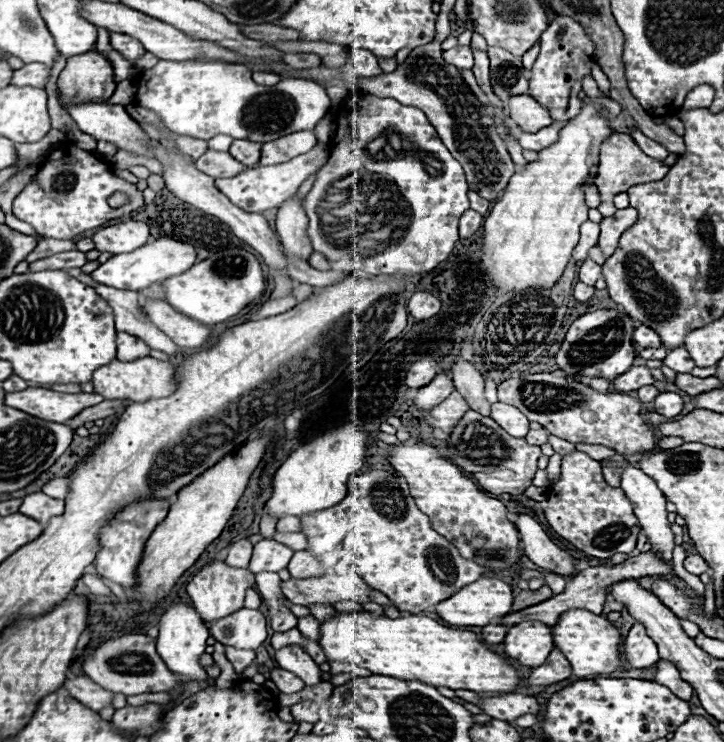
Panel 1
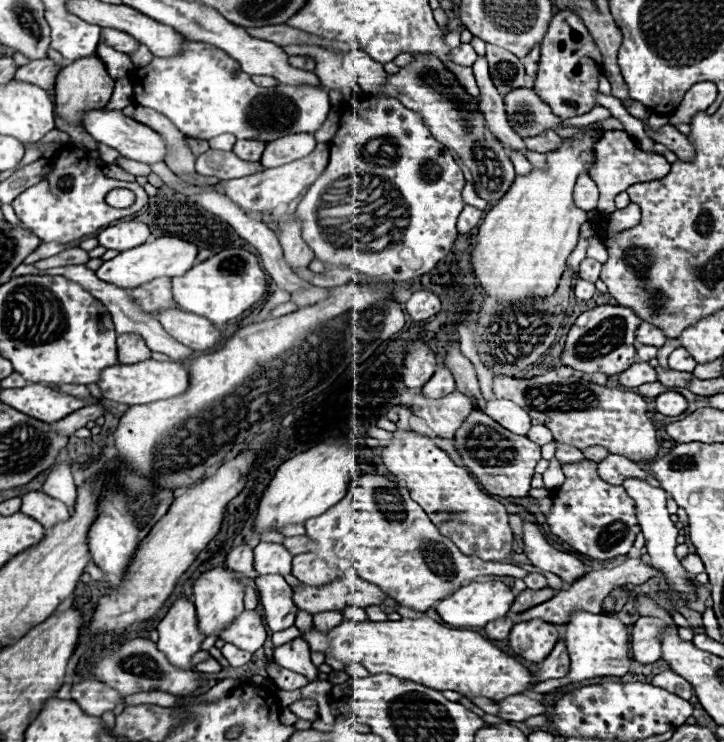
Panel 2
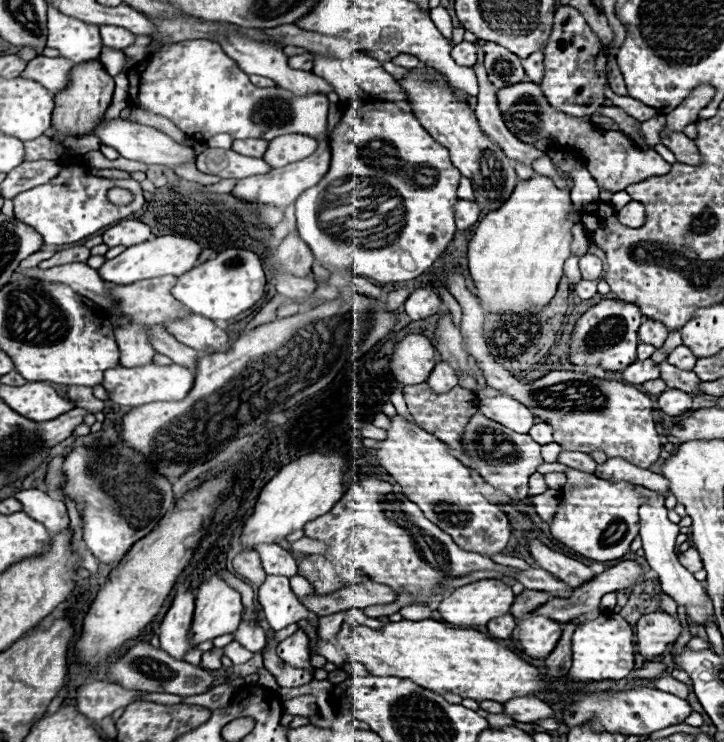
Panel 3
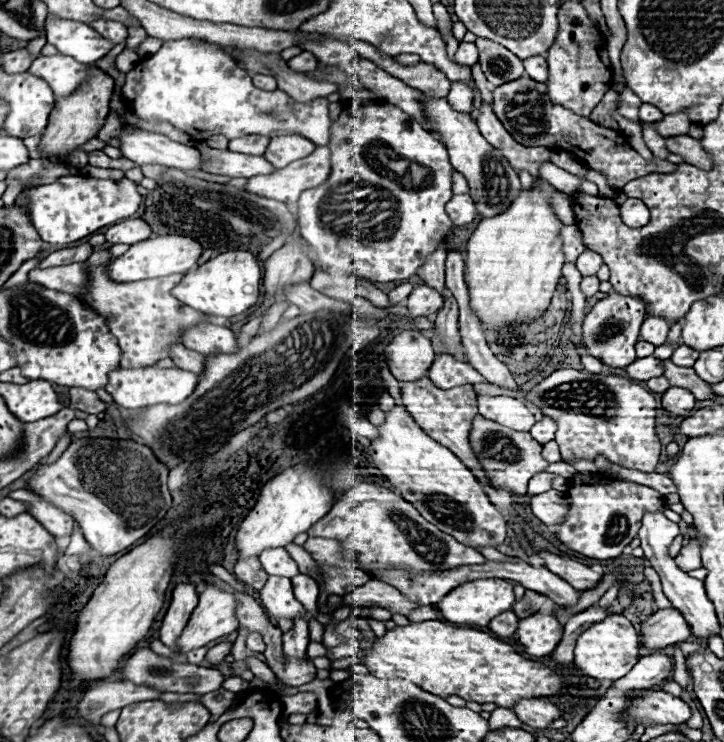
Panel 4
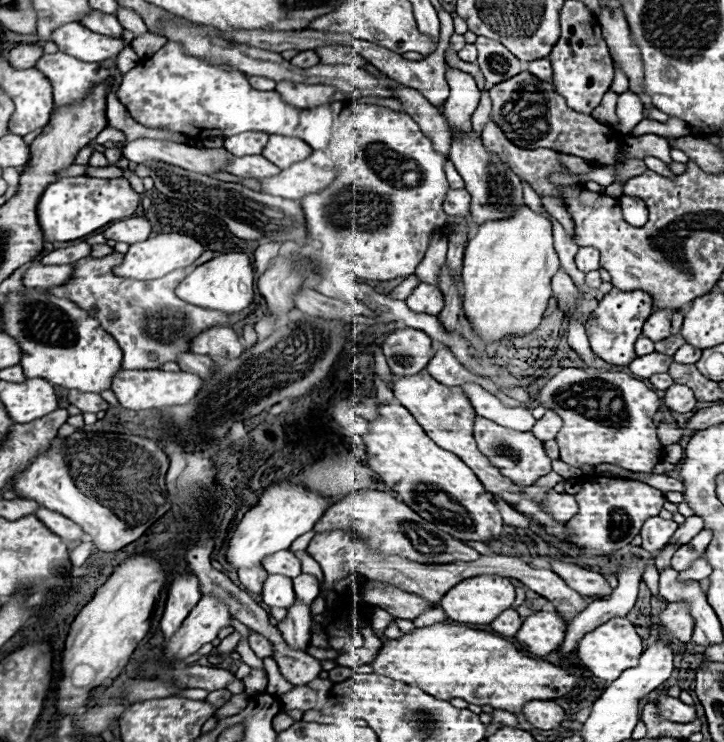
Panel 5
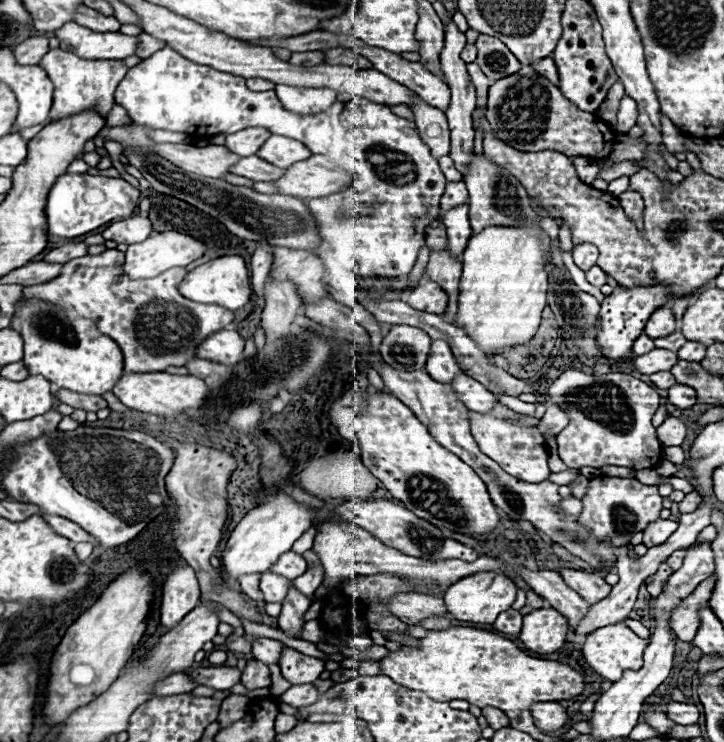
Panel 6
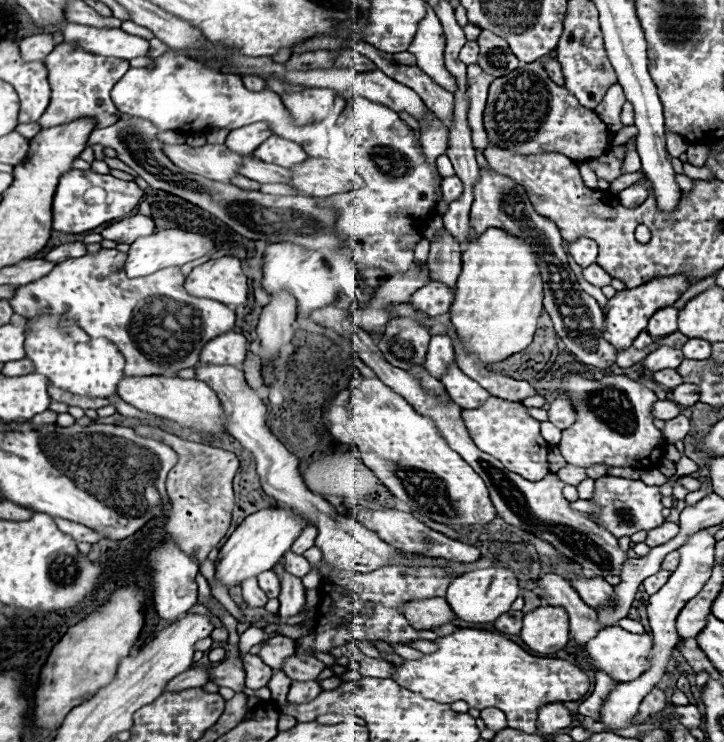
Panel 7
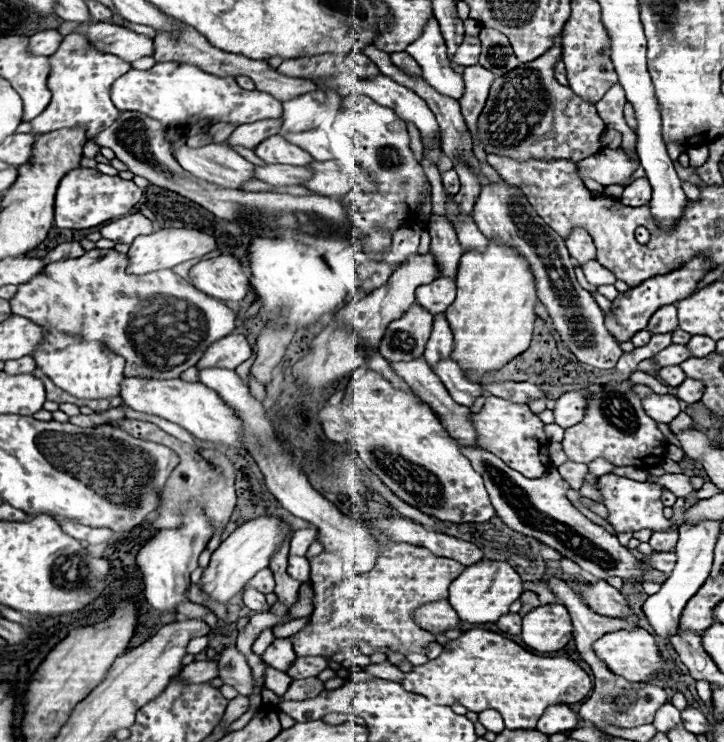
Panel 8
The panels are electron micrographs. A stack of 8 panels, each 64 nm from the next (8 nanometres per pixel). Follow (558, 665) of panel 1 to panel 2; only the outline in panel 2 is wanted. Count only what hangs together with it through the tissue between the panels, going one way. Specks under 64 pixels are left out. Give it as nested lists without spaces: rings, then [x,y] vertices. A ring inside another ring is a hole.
[[[558,642],[550,656],[540,664],[540,670],[536,672],[536,682],[546,682],[552,678],[564,678],[570,670],[570,658],[566,652],[564,642]]]

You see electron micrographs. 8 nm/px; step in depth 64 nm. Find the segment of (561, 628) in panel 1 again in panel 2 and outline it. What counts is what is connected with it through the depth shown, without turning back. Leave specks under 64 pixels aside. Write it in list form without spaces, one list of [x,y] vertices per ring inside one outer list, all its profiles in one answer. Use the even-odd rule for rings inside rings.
[[[576,610],[570,614],[570,620],[564,624],[562,640],[572,660],[570,674],[566,678],[537,683],[531,691],[547,693],[566,685],[566,682],[580,682],[580,680],[598,678],[598,676],[624,676],[630,668],[630,636],[626,632],[626,626],[614,616]]]

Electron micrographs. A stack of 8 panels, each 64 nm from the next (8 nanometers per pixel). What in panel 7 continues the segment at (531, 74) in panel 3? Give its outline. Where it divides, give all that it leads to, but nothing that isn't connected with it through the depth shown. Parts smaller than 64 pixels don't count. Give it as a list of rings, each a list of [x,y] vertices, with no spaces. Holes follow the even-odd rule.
[[[546,58],[546,60],[544,60],[544,70],[548,72],[548,76],[550,76],[558,86],[564,84],[564,76],[562,76],[562,68],[560,68],[558,60],[554,60],[554,58]]]

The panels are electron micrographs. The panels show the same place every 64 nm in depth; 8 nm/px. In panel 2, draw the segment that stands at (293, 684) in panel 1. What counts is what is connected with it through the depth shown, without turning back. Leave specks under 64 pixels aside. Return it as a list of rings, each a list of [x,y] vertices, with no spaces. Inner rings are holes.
[[[270,660],[268,664],[268,676],[274,680],[274,684],[280,688],[280,690],[298,690],[302,686],[308,684],[308,680],[296,672],[290,672],[290,670],[284,670],[282,666],[278,666],[274,660]]]

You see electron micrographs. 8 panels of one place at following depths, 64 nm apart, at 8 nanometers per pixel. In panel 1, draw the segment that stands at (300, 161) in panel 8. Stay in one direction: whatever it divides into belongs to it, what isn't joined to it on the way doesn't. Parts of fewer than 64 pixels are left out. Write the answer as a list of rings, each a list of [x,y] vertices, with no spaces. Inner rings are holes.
[[[302,130],[296,134],[288,134],[284,138],[266,142],[262,146],[262,158],[260,166],[270,166],[270,164],[282,164],[288,162],[300,154],[310,152],[316,146],[316,134]]]

